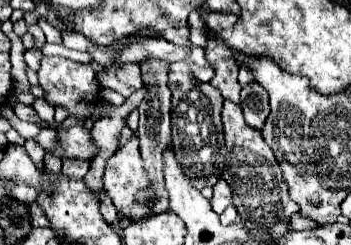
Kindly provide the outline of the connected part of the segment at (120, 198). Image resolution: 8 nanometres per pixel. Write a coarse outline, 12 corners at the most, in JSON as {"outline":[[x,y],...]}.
{"outline":[[138,137],[104,167],[104,189],[130,221],[148,215],[136,191],[148,185]]}

